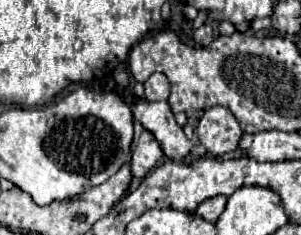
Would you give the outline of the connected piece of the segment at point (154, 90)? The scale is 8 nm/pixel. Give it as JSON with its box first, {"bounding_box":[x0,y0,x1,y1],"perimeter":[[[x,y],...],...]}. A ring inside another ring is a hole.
{"bounding_box":[146,72,170,100],"perimeter":[[[154,72],[146,82],[146,98],[148,100],[168,100],[170,96],[170,82],[162,72]]]}

